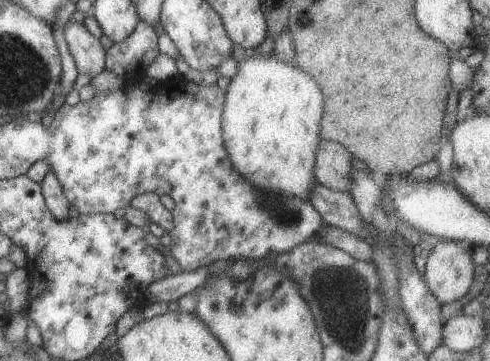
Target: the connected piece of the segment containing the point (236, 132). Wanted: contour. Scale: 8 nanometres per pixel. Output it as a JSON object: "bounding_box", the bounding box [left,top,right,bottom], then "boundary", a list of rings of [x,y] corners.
{"bounding_box":[221,50,322,200],"boundary":[[[254,50],[246,52],[246,56],[243,61],[238,62],[236,67],[236,72],[232,77],[230,77],[229,84],[224,92],[224,105],[222,106],[221,115],[221,134],[222,140],[224,140],[224,148],[226,148],[226,153],[228,158],[230,158],[230,163],[252,186],[256,186],[258,190],[264,190],[264,192],[278,192],[282,196],[294,196],[294,198],[300,198],[300,200],[307,200],[308,192],[312,188],[312,184],[316,184],[316,180],[312,174],[314,170],[314,154],[316,154],[316,148],[318,148],[319,142],[319,132],[318,132],[318,122],[322,118],[322,94],[318,90],[318,86],[314,84],[314,80],[304,74],[302,70],[294,68],[292,62],[280,62],[274,58],[274,52],[270,52],[267,55],[260,55],[254,53]]]}

